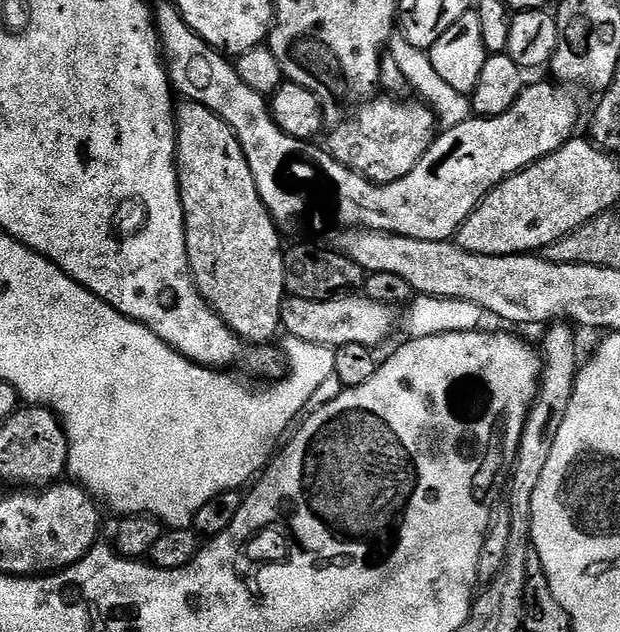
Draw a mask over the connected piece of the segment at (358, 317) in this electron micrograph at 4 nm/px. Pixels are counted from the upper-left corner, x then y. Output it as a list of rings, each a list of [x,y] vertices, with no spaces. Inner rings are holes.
[[[352,294],[340,300],[306,300],[287,296],[281,306],[279,323],[287,336],[301,338],[304,342],[317,342],[330,348],[350,344],[376,346],[391,332],[391,323],[396,323],[396,309],[389,304],[373,302],[368,296]]]

